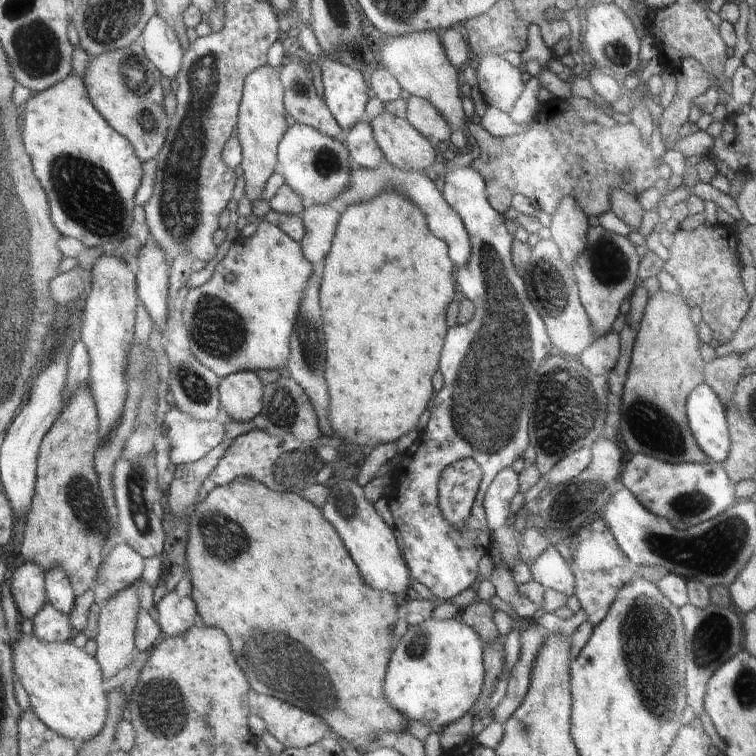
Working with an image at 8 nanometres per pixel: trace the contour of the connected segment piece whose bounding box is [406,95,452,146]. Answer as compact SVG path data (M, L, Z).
M411 95L407 101L406 119L420 134L425 135L437 146L444 146L444 140L450 139L450 124L439 110L427 99Z

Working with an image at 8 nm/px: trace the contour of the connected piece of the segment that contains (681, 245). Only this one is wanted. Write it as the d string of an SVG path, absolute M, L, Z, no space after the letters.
M714 220L698 226L695 230L678 229L668 250L670 258L665 260L664 269L680 284L684 298L690 298L694 303L700 304L703 321L710 326L713 338L718 340L720 345L731 340L751 310L752 294L748 294L748 286L744 286L745 265L744 258L740 257L740 245L740 231L737 225L723 225Z

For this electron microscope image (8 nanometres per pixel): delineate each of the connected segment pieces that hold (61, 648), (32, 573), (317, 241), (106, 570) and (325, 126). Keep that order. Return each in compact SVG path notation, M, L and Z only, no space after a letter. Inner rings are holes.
M20 632L22 636L15 642L14 646L14 654L13 654L13 662L15 666L15 674L17 678L22 681L24 688L29 692L31 703L33 709L36 711L36 714L40 715L40 718L43 718L43 721L47 723L52 730L67 736L68 738L76 740L78 744L82 742L90 741L93 738L99 736L100 733L106 728L108 719L110 718L110 693L107 691L106 687L106 676L104 674L103 666L100 664L100 661L96 656L89 654L86 652L84 648L80 648L76 646L74 641L66 641L66 642L48 642L44 639L41 639L35 632L31 635L25 635L23 632Z
M26 561L11 576L13 593L23 618L34 621L49 601L47 572L35 562Z
M306 204L300 217L305 226L305 233L301 240L303 253L312 264L316 264L330 250L339 213L328 204Z
M117 540L108 549L101 568L96 601L103 605L121 591L140 583L146 572L144 556L131 544Z
M300 63L285 64L280 67L280 78L283 83L283 90L287 96L283 102L287 105L287 111L297 123L302 123L316 130L338 139L342 134L339 121L331 113L327 104L324 104L312 84L312 78L308 76Z

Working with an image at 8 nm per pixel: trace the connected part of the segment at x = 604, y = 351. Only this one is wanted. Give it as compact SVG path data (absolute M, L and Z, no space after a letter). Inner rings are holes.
M609 331L600 336L592 346L583 350L583 353L578 357L579 361L592 374L606 376L618 360L619 338L619 333L614 331Z

